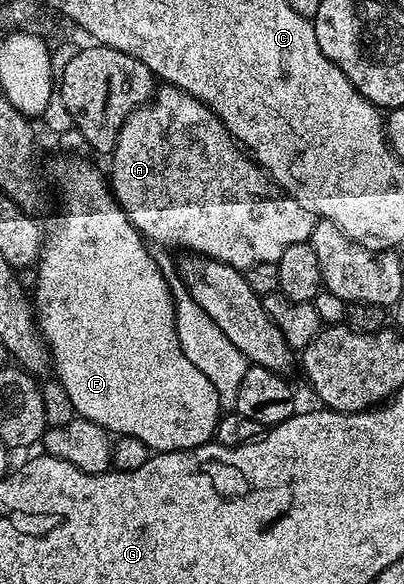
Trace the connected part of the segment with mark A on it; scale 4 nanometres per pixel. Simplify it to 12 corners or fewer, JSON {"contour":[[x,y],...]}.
{"contour":[[172,84],[109,187],[152,245],[245,270],[316,217]]}

